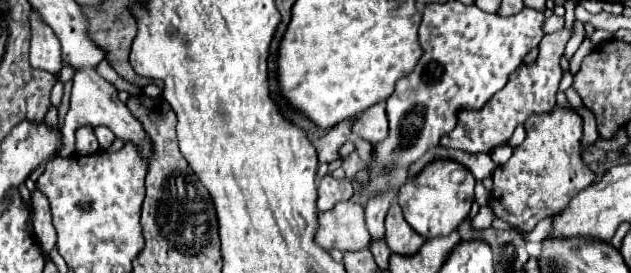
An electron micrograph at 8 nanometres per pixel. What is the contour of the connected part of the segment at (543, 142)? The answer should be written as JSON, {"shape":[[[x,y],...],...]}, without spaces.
{"shape":[[[555,106],[555,112],[547,112],[547,116],[531,116],[531,120],[527,120],[523,126],[527,132],[523,144],[513,148],[513,156],[493,172],[493,194],[489,198],[489,206],[497,218],[511,222],[523,232],[531,232],[539,220],[559,214],[573,196],[593,184],[595,174],[581,160],[579,142],[583,134],[583,118],[573,108]]]}

